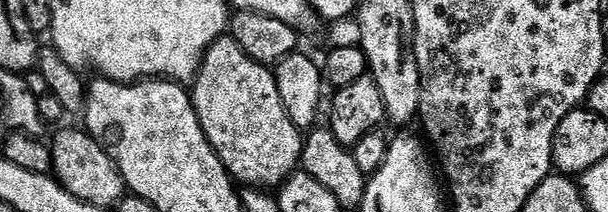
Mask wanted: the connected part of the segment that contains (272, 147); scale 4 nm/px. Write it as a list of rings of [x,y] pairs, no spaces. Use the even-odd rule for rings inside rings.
[[[231,36],[217,38],[209,45],[197,77],[191,83],[191,97],[197,119],[211,148],[238,183],[245,182],[241,184],[249,188],[277,188],[298,169],[303,134],[291,116],[287,116],[287,108],[283,108],[276,73],[270,67],[253,62]]]

